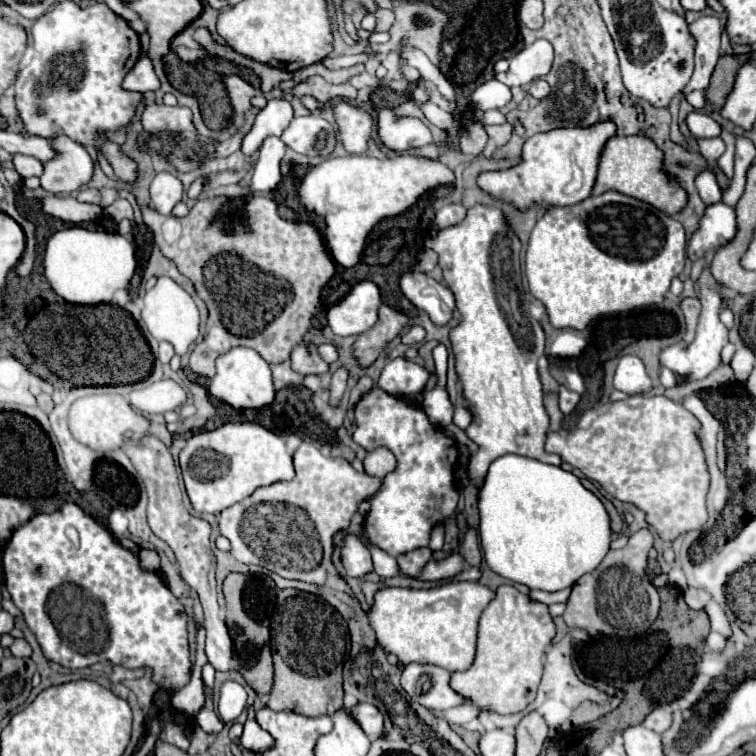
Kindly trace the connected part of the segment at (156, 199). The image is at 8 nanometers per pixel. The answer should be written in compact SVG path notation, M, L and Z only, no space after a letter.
M168 171L158 173L150 185L150 205L162 215L170 215L170 211L182 199L182 195L182 181Z

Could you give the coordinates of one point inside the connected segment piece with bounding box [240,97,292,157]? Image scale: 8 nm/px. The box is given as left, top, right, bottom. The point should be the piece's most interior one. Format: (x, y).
(276, 116)

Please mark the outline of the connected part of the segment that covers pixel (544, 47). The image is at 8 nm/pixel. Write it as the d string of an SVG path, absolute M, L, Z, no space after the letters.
M538 39L532 45L524 47L516 57L512 57L510 69L506 73L498 73L496 79L508 87L524 87L548 75L552 61L554 61L552 45L546 39Z

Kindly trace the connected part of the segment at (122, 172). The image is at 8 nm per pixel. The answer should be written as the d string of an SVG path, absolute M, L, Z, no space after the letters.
M104 137L102 149L104 149L106 159L108 159L110 165L114 167L114 173L120 177L120 181L134 185L134 183L138 181L138 165L136 165L136 161L130 159L130 157L120 149L120 145L108 141L106 137Z

